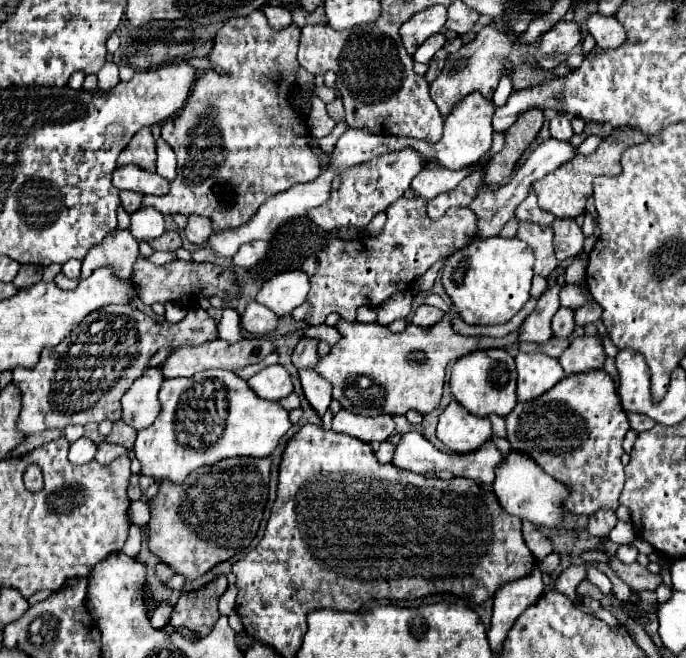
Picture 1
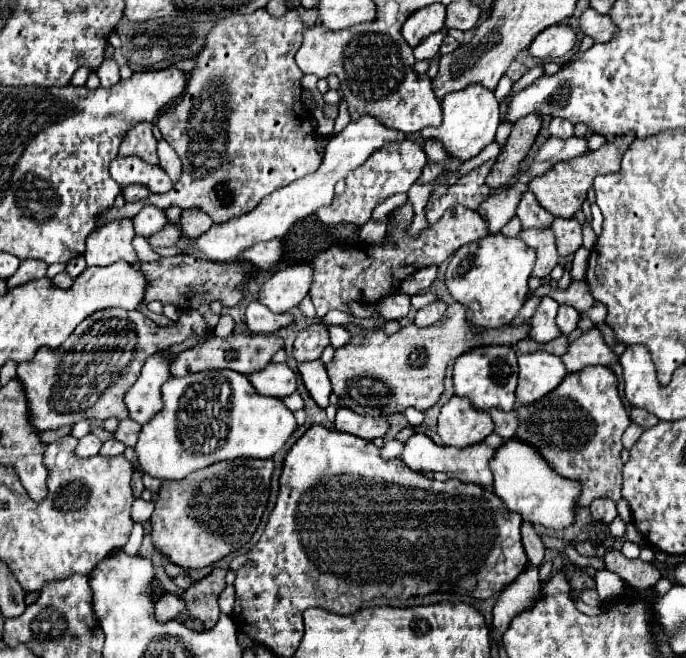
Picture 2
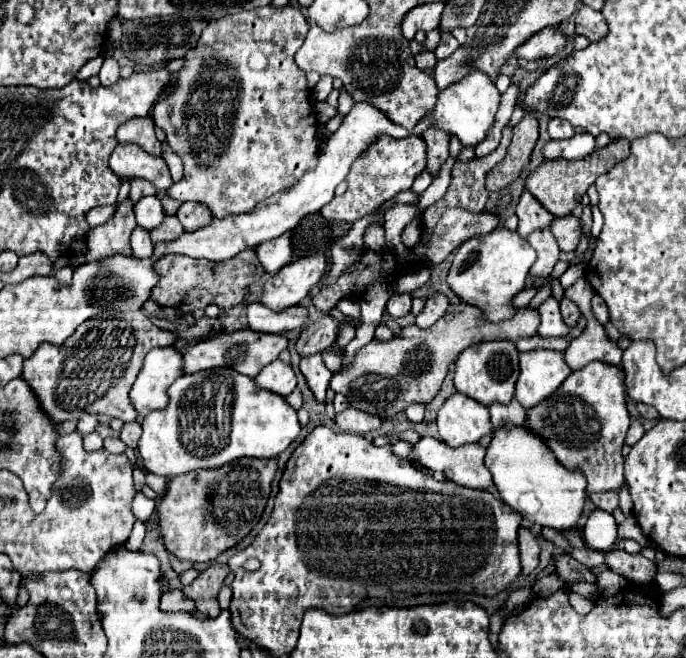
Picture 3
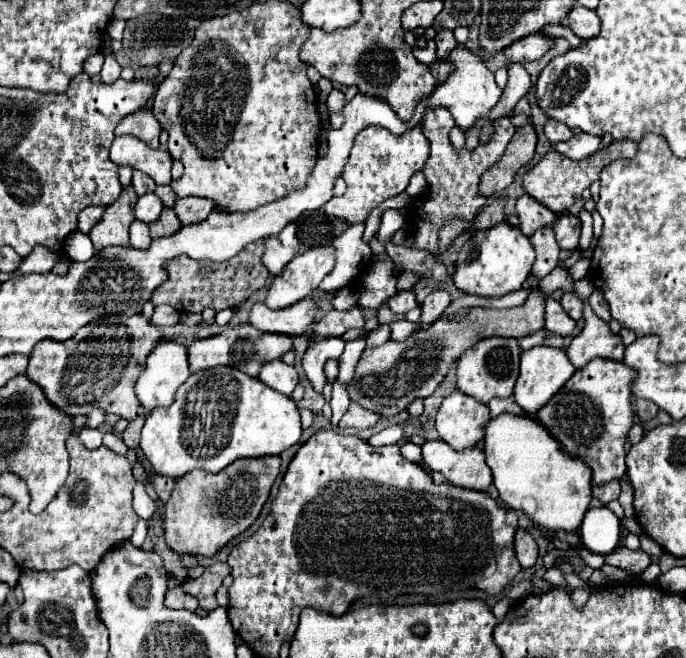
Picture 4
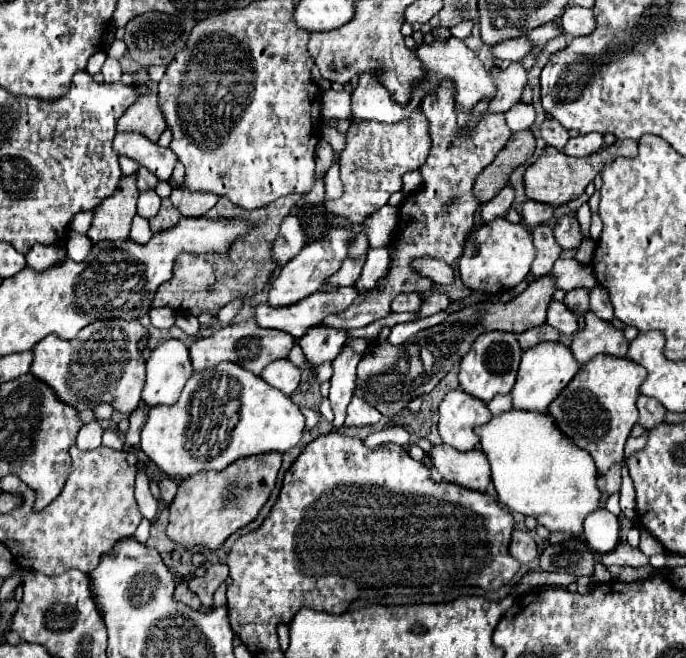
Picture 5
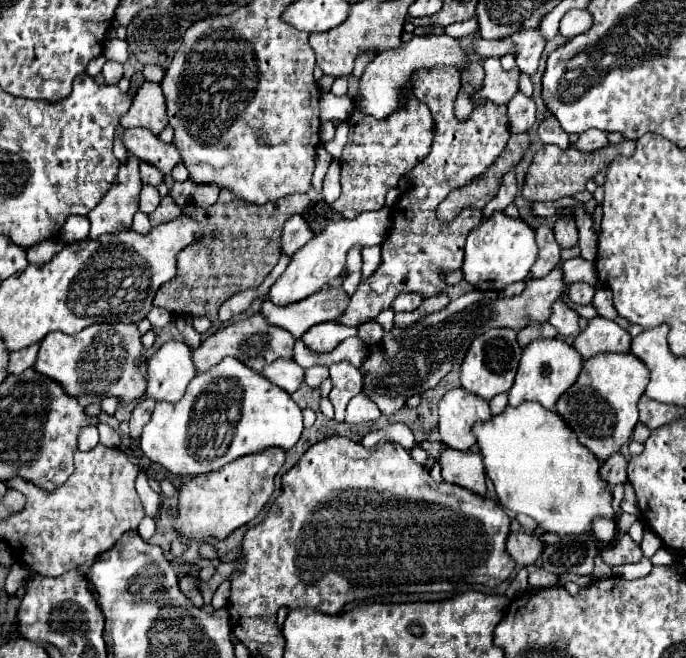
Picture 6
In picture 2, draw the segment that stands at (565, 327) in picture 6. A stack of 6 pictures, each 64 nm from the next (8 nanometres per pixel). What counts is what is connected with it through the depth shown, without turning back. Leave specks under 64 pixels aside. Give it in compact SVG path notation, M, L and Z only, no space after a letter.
M544 296L538 310L530 318L530 340L536 342L550 342L560 336L560 330L556 326L556 314L558 314L558 302L550 296Z

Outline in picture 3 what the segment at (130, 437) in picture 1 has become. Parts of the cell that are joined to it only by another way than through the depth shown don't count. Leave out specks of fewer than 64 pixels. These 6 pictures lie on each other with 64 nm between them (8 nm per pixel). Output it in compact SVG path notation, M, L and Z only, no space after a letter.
M134 420L134 422L126 422L126 424L122 426L122 432L120 432L118 438L120 438L126 446L136 448L136 444L138 444L138 440L140 440L140 432L142 432L142 426L140 426L138 420Z

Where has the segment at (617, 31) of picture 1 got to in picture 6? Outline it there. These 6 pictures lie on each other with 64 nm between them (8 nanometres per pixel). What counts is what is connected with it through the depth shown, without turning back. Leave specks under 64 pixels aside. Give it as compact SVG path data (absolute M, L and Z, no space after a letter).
M568 10L560 20L560 34L564 38L572 38L584 34L592 26L592 14L588 10Z

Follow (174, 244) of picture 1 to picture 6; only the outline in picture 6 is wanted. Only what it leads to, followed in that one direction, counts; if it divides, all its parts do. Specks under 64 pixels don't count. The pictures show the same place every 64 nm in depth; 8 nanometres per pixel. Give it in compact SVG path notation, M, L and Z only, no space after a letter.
M164 196L160 206L156 208L156 212L150 214L150 224L156 226L156 224L164 224L168 220L176 220L180 214L182 214L182 210L174 204L174 200L170 196Z

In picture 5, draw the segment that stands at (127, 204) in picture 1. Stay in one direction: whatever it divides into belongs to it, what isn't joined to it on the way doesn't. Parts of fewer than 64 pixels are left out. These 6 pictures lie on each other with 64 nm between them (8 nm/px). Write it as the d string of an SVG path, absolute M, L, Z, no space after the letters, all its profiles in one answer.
M138 168L136 172L136 186L140 192L144 190L154 190L156 188L156 176L152 176L152 172L148 172L146 168Z

